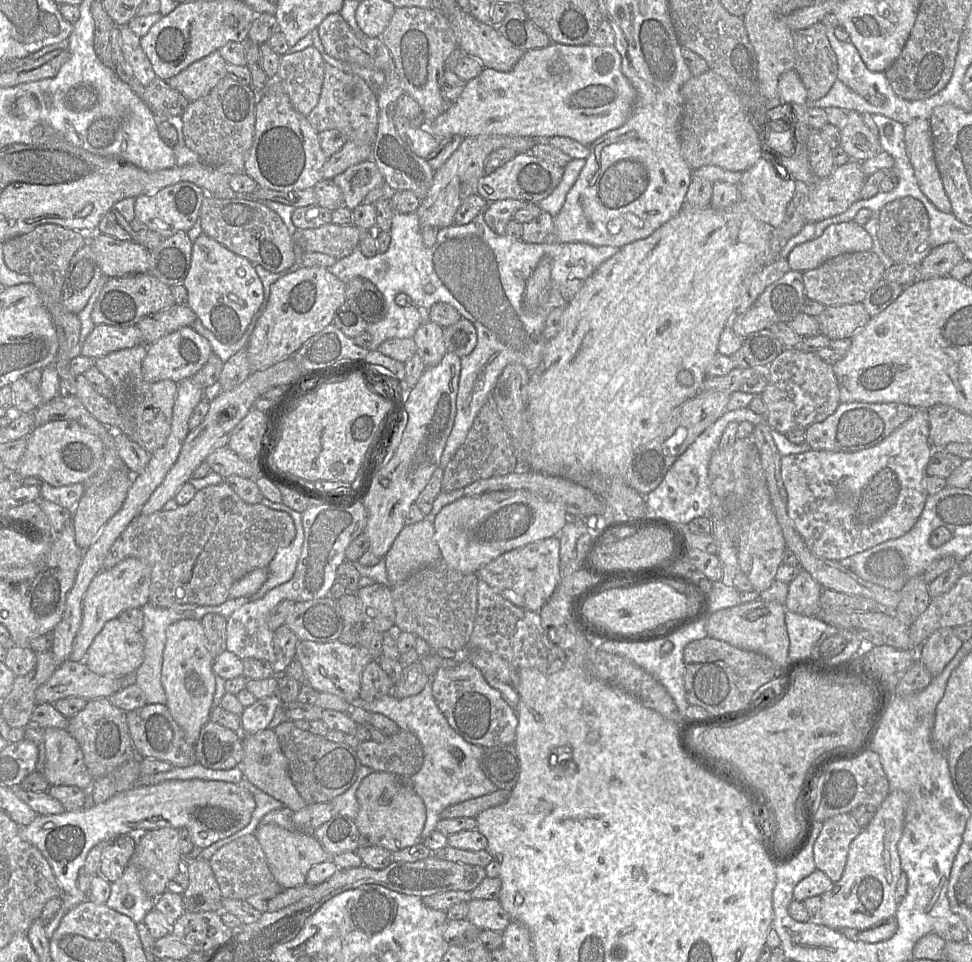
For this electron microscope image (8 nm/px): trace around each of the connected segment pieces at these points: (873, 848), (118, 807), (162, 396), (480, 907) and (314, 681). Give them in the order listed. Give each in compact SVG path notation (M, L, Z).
M889 792L869 824L851 842L840 880L820 895L817 922L835 930L864 929L895 915L898 906L895 889L902 872L897 845L903 834L907 805L908 797L904 792Z
M200 779L170 780L150 786L134 786L118 793L107 801L94 804L90 809L65 811L61 814L37 815L26 826L20 826L23 840L35 846L47 860L63 894L78 892L77 881L89 851L102 842L110 842L122 835L139 839L143 833L160 828L186 828L194 846L205 849L215 842L228 838L244 829L251 821L256 802L253 795L238 784L223 781L205 781Z
M140 343L95 359L95 366L112 383L111 401L123 416L124 429L118 432L124 433L145 451L152 454L164 445L170 434L178 383L173 380L147 382L141 371L146 353L147 345Z
M471 899L467 902L466 919L480 930L503 932L510 923L510 915L503 909L498 899Z
M339 639L325 643L299 640L295 658L302 665L308 685L317 692L336 695L350 704L359 698L362 672L373 661L365 648L344 644Z

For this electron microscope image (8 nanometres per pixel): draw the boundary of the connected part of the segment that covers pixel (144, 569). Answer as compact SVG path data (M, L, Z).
M127 558L111 569L101 570L91 581L82 602L82 623L74 639L69 659L84 662L94 638L106 622L127 609L141 608L149 602L151 568L137 558Z

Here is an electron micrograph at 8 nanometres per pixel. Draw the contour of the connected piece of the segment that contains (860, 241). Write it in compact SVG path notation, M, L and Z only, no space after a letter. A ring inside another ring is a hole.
M854 221L829 225L821 236L796 245L788 254L789 268L804 272L845 253L872 250L873 241L864 227Z

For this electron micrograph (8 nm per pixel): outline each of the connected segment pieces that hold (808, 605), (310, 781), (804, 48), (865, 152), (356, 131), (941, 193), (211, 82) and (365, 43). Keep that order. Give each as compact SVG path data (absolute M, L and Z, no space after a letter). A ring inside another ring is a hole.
M804 569L789 582L785 609L808 617L815 617L821 612L821 585Z
M284 721L273 730L288 761L290 778L307 805L331 802L355 782L361 762L356 750L345 742L332 742L308 730L301 730L293 721Z
M818 22L793 32L794 69L803 82L809 104L823 98L837 79L838 61L828 37L827 26Z
M849 111L847 122L841 130L840 147L851 160L862 162L882 151L879 137L875 136L864 123L861 114Z
M325 62L320 98L307 116L310 125L319 133L336 129L346 136L347 141L372 146L377 135L378 115L377 96L366 82L357 75L345 73Z
M917 118L905 125L905 144L920 190L938 210L952 213L951 202L935 162L928 119Z
M214 51L165 81L192 102L207 95L227 77L227 64L220 52Z
M339 13L329 14L317 31L331 57L365 68L391 69L393 59L381 38L357 37Z

